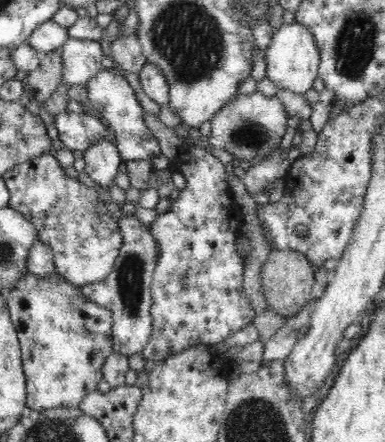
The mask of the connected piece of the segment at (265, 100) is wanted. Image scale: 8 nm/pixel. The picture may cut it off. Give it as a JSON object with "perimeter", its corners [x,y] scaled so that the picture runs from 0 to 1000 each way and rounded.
{"perimeter":[[[675,206],[647,215],[618,213],[577,240],[545,271],[551,301],[543,308],[543,326],[558,339],[577,337],[605,348],[613,369],[670,353],[681,360],[732,326],[732,312],[748,294],[748,269],[738,233],[717,215],[691,219]]]}

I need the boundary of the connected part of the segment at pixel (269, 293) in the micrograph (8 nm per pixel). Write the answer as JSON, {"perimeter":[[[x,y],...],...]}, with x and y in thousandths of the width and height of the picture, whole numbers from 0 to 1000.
{"perimeter":[[[704,566],[678,609],[681,661],[706,706],[735,717],[761,717],[808,676],[821,613],[790,572],[766,566]]]}

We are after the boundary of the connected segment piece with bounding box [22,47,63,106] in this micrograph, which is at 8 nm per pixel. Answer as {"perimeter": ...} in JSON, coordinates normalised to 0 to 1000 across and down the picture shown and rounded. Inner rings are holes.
{"perimeter":[[[158,106],[104,129],[104,152],[75,163],[68,176],[57,181],[62,206],[81,206],[86,210],[83,222],[106,240],[117,226],[135,217],[161,183],[161,118],[164,109]]]}

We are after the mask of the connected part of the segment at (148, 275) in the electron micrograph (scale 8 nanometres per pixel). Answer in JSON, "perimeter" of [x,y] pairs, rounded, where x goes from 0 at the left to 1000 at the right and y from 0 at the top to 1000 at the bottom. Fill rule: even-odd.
{"perimeter":[[[348,482],[314,491],[306,507],[317,523],[319,552],[301,581],[296,609],[270,633],[218,645],[208,649],[208,658],[223,676],[286,704],[296,794],[338,805],[369,799],[392,762],[392,643],[410,600],[410,550],[390,527],[390,509],[374,509]]]}

